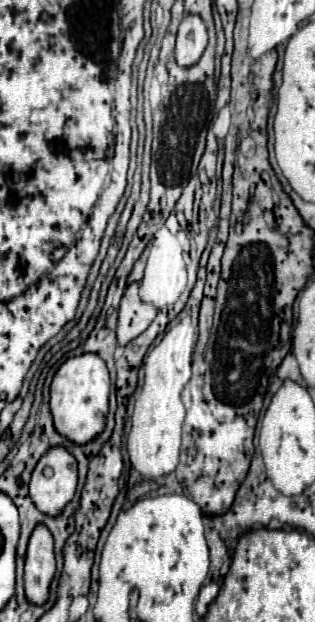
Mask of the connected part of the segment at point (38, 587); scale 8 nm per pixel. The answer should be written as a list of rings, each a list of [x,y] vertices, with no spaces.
[[[39,524],[31,534],[25,556],[25,596],[31,604],[41,606],[47,602],[53,576],[55,576],[53,536],[43,524]]]

